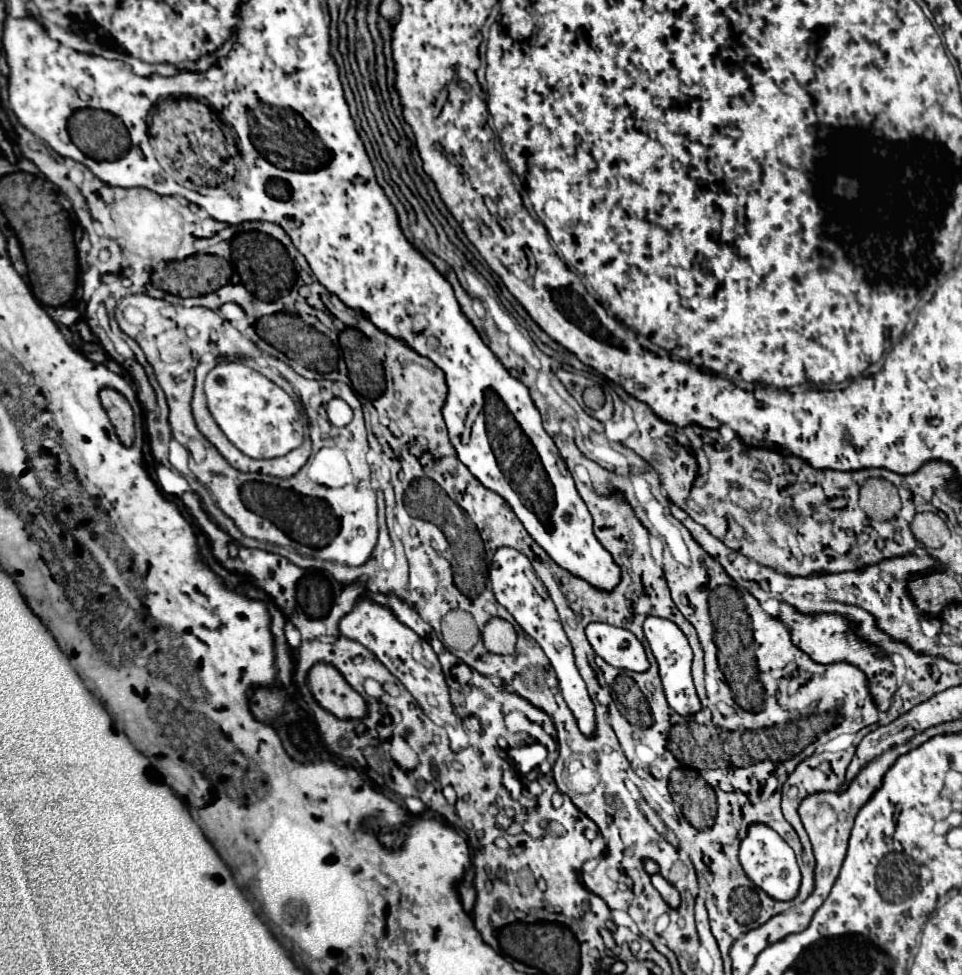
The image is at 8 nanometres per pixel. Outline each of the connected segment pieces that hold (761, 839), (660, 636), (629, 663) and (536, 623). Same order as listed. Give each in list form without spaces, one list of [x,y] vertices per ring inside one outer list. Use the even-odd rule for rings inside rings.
[[[750,824],[746,838],[740,842],[740,864],[746,876],[776,900],[792,900],[800,888],[800,868],[794,850],[766,824]]]
[[[653,616],[646,618],[643,631],[658,662],[659,674],[662,676],[664,694],[666,694],[668,704],[682,716],[690,716],[690,714],[700,712],[702,706],[700,706],[700,700],[698,700],[691,676],[693,652],[686,636],[672,621]]]
[[[594,622],[586,626],[586,636],[596,654],[614,668],[632,672],[646,672],[650,668],[642,642],[630,630]]]
[[[498,548],[492,558],[490,582],[492,582],[496,600],[514,616],[514,620],[522,626],[522,630],[526,634],[530,634],[546,652],[548,660],[552,662],[552,668],[556,670],[556,676],[558,676],[558,682],[560,682],[568,708],[574,712],[580,730],[586,736],[590,736],[594,732],[594,704],[592,704],[592,700],[586,692],[586,684],[580,678],[578,668],[574,664],[573,648],[564,632],[556,606],[548,594],[546,586],[542,584],[542,580],[536,576],[528,556],[524,556],[522,552],[514,550],[514,548]]]

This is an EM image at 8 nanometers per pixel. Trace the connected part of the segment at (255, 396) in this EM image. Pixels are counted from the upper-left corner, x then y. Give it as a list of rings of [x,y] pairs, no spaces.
[[[224,362],[212,368],[206,376],[204,392],[214,422],[242,454],[256,460],[278,458],[302,446],[304,426],[294,400],[280,386],[242,362]]]

